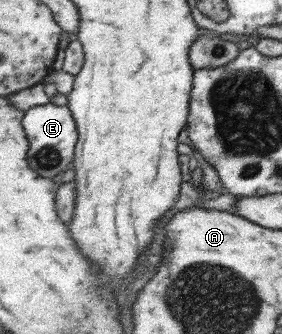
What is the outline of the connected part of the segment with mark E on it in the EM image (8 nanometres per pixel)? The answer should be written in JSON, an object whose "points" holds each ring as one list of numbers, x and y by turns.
{"points":[[54,102,37,105,26,111,23,126,30,143,31,167,49,179,66,172,73,164,74,148,79,143,79,128,72,112]]}

